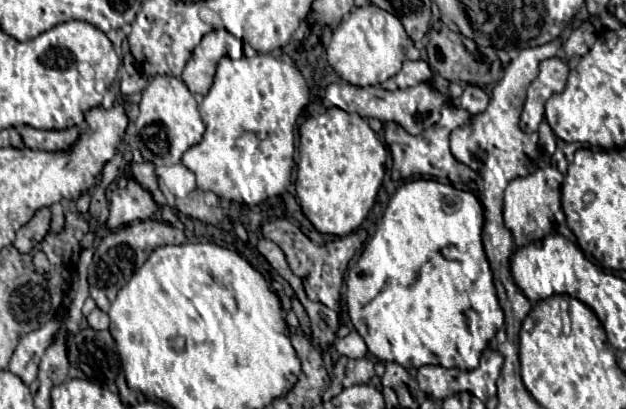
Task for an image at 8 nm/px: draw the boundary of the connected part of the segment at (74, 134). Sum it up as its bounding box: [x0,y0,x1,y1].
[17,125,79,151]

